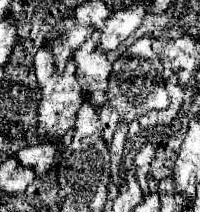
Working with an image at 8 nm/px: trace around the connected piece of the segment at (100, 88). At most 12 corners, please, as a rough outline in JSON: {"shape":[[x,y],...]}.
{"shape":[[100,31],[74,53],[82,95],[100,111],[112,65],[96,49]]}

